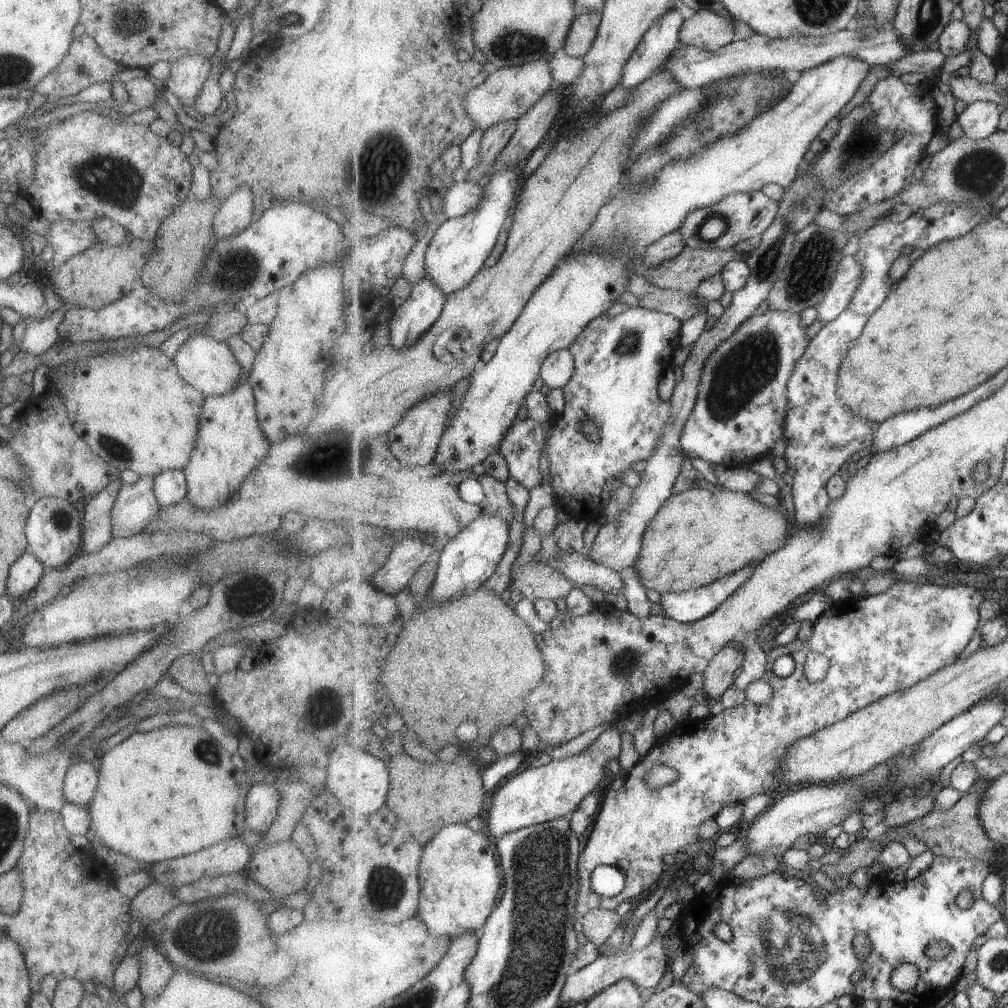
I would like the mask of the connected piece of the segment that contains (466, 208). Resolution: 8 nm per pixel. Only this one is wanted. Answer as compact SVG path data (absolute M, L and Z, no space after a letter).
M483 181L455 182L454 186L446 189L443 216L446 219L461 217L474 212L487 196L486 183Z

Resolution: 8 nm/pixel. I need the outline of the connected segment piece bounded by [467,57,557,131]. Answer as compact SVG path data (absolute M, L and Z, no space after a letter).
M548 57L526 66L493 68L488 80L469 94L467 109L477 122L477 128L486 131L504 121L520 119L527 115L556 83Z

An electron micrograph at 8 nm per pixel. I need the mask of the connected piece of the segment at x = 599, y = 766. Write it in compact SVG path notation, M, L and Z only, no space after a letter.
M618 725L606 729L585 751L576 756L568 756L565 759L552 760L551 763L538 768L526 768L524 772L516 775L510 782L503 786L499 793L494 795L490 808L490 820L486 831L498 841L504 835L510 834L520 829L531 827L532 825L546 825L547 822L572 816L580 808L584 799L600 788L611 773L608 769L610 760L622 756L622 732L618 730Z

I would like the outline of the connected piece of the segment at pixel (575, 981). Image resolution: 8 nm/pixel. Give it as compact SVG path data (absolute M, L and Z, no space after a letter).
M658 936L658 938L652 942L652 946L648 945L641 950L636 950L634 946L629 944L624 949L623 954L612 957L602 955L596 962L589 964L586 968L580 970L580 972L569 975L569 979L561 994L561 1000L564 1006L591 1001L594 997L602 994L604 990L625 978L635 980L640 990L648 988L654 991L657 986L660 986L660 982L662 982L664 976L666 976L666 966L668 962L666 952L664 952L664 945L665 938L662 938L662 936Z

